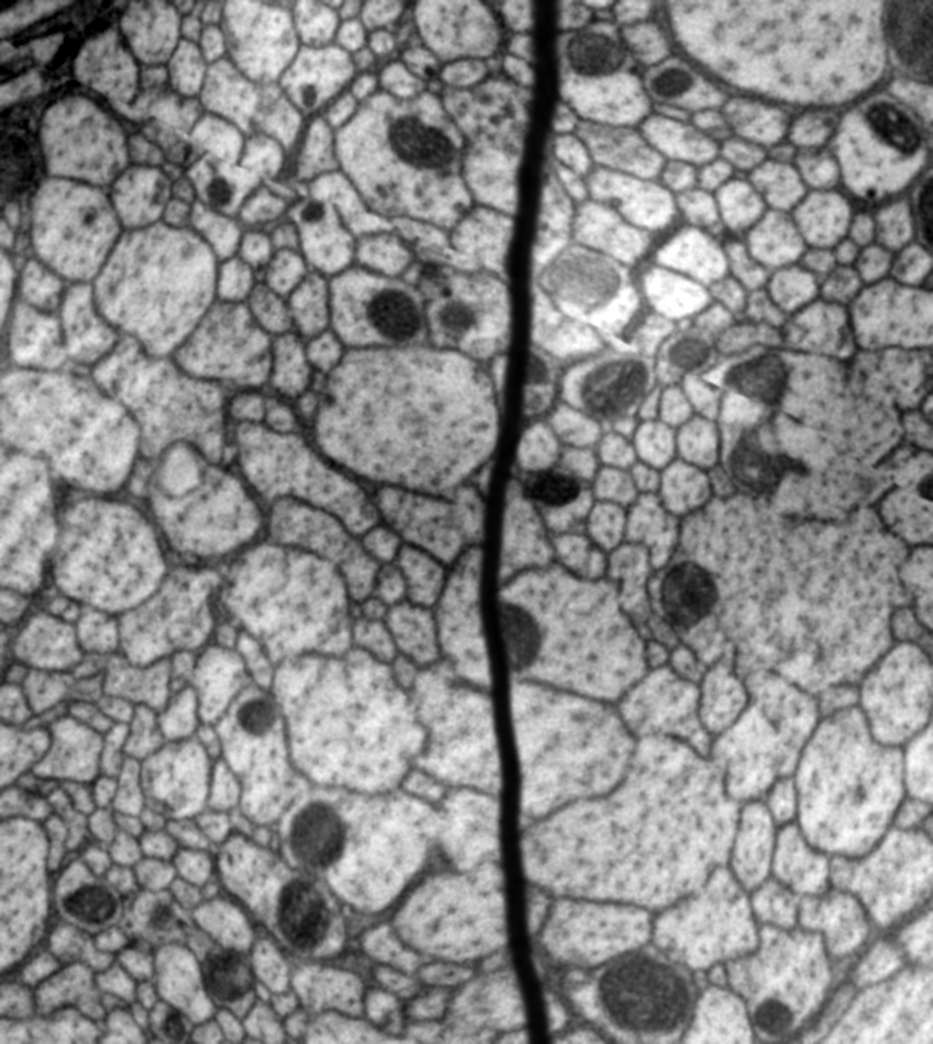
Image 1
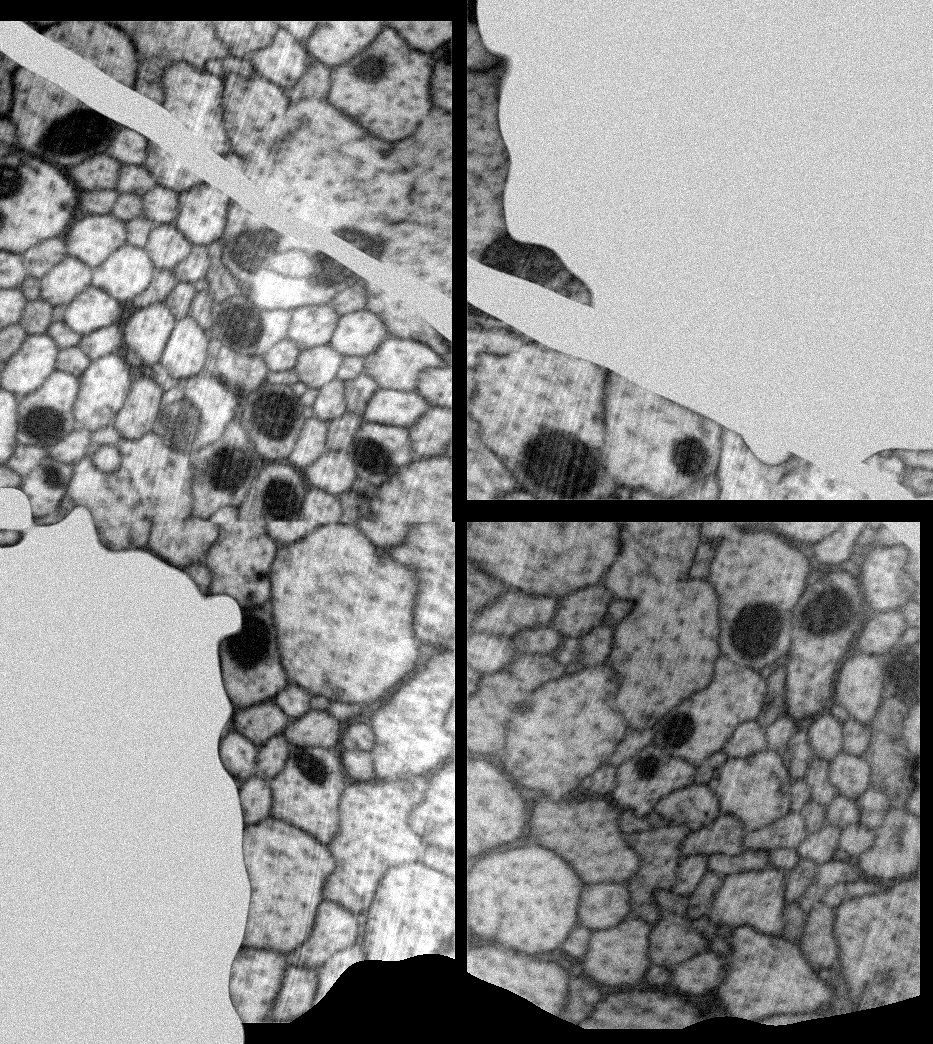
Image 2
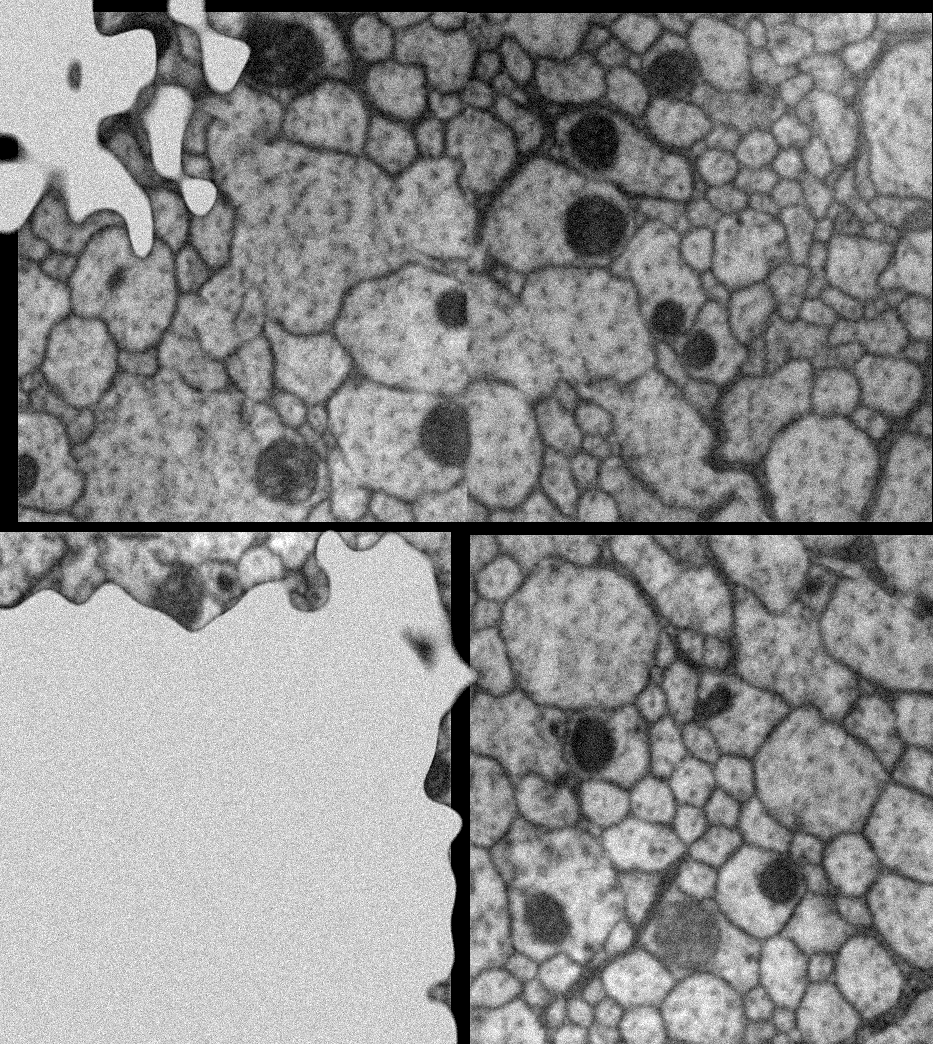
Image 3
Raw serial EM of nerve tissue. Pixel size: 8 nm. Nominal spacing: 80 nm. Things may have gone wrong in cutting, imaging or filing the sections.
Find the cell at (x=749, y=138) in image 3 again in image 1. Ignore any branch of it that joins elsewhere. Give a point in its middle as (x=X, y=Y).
(x=153, y=874)

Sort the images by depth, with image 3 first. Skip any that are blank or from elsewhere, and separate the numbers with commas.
3, 2, 1

